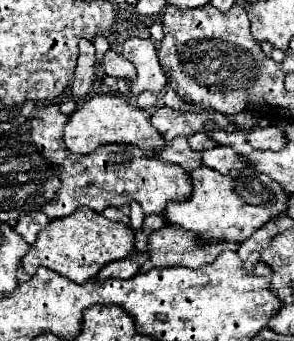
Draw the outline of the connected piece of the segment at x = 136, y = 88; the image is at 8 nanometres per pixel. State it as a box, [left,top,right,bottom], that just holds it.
[121,37,167,95]

